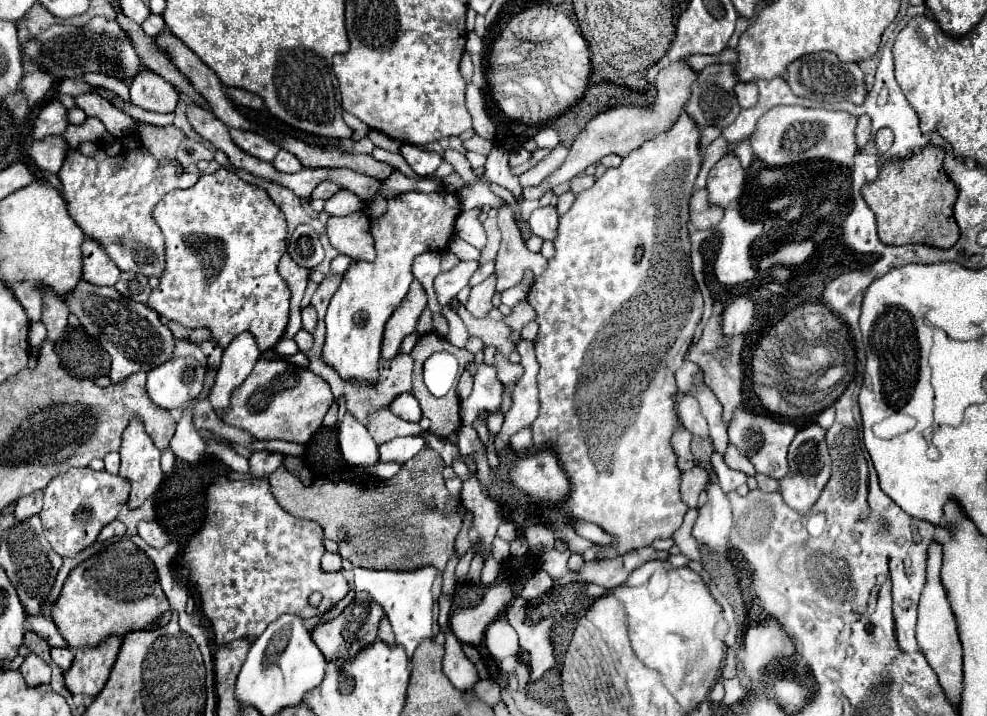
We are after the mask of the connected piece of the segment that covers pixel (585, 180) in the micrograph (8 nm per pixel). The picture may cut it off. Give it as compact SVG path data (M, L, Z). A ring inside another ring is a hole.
M579 175L579 177L575 177L575 179L571 181L571 191L573 191L575 195L579 195L581 191L589 189L589 187L593 185L593 181L595 181L595 177L591 177L591 175Z

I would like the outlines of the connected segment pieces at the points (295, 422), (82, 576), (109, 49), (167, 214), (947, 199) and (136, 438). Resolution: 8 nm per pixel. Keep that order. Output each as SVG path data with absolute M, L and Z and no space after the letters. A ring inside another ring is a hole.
M259 357L251 375L243 381L243 385L239 385L239 389L235 389L235 393L231 393L231 409L227 409L221 419L261 441L281 439L309 443L313 433L323 425L325 413L333 401L329 383L319 375L291 365L281 357Z
M131 539L109 545L109 549L79 563L63 583L59 599L51 605L51 617L69 649L95 647L109 635L147 629L165 611L169 611L169 603L157 583L155 565Z
M95 17L85 27L53 25L47 31L43 31L39 37L33 37L23 55L39 63L57 79L63 79L63 77L73 79L87 71L121 77L121 71L123 71L123 77L129 83L135 77L135 73L139 73L139 57L131 41L119 29L119 25L107 17Z
M221 167L221 169L217 169L217 171L211 173L211 175L201 175L199 181L197 181L193 187L189 187L189 189L183 189L183 191L175 189L175 191L167 193L167 195L157 203L157 207L155 207L155 211L153 211L153 217L155 217L157 225L161 227L161 231L163 231L163 235L165 235L165 245L167 245L167 249L165 249L165 259L167 259L167 267L165 267L163 277L159 279L159 287L151 291L151 297L149 297L147 305L149 305L151 309L155 309L155 311L157 311L163 319L167 319L167 321L177 321L177 323L181 323L181 325L185 325L185 327L189 327L189 329L207 327L207 329L213 333L213 339L215 339L221 347L227 347L235 335L239 335L239 333L243 333L243 331L249 331L249 333L255 335L257 345L259 345L261 351L273 349L275 343L281 339L285 327L287 327L287 319L289 319L289 297L291 297L291 293L289 293L285 281L283 281L283 279L279 277L279 273L277 273L277 263L279 263L281 255L283 255L285 249L287 249L287 243L285 243L285 239L287 239L287 223L285 223L285 217L283 217L281 209L271 201L271 197L269 197L263 189L245 183L245 181L243 181L241 177L237 177L233 171Z
M927 145L919 153L899 159L885 161L875 181L861 187L861 195L869 209L877 217L879 239L887 245L925 243L941 249L949 249L959 239L959 227L953 219L953 205L957 201L957 185L943 169L945 151Z
M131 417L121 441L121 469L119 475L131 481L129 507L139 507L147 497L151 497L163 481L163 471L159 465L161 451L155 447L139 417Z

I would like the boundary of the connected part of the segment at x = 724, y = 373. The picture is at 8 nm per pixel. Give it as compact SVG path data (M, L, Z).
M715 313L711 317L711 321L707 323L701 341L695 345L695 349L689 349L689 361L697 363L701 373L703 373L703 383L717 395L717 399L723 405L723 419L725 423L729 423L733 409L741 403L741 387L743 387L743 365L741 365L741 353L745 347L745 339L743 335L733 335L733 353L731 353L731 337L723 335L721 331L721 321L723 321L723 313Z

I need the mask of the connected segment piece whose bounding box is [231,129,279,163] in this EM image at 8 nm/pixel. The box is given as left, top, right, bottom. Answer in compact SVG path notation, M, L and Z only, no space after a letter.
M231 129L231 139L237 147L241 147L245 153L261 159L261 161L273 161L273 157L277 155L279 147L273 145L271 141L263 139L261 135L255 135L255 133L245 133L245 131L239 131L239 129Z

